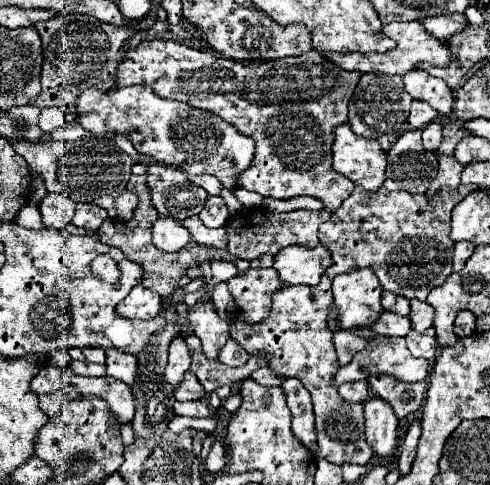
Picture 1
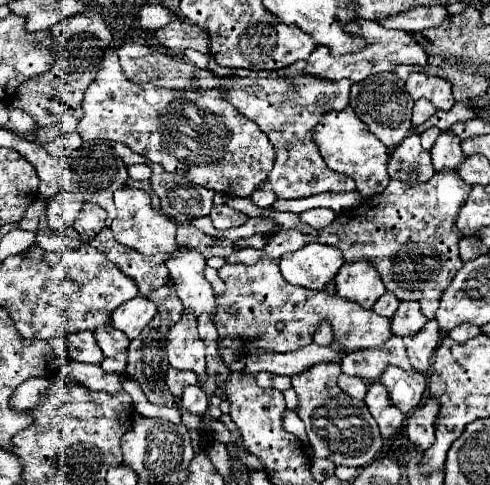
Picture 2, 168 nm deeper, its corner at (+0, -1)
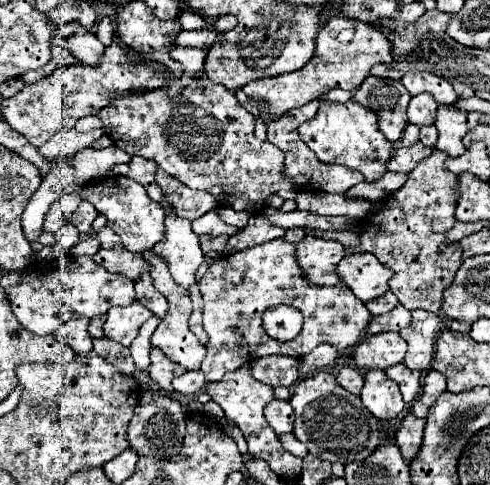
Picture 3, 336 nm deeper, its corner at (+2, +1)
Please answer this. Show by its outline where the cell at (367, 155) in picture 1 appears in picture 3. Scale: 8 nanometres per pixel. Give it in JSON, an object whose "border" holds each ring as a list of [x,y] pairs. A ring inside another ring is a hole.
{"border":[[[321,101],[317,115],[311,121],[299,125],[299,135],[321,163],[337,163],[361,171],[365,175],[365,181],[377,181],[377,177],[385,175],[385,165],[393,151],[393,143],[389,143],[379,131],[377,113],[371,113],[357,101]]]}

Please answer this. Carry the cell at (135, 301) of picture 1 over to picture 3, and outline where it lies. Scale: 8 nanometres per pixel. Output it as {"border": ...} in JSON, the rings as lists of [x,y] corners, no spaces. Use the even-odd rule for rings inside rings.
{"border":[[[139,301],[127,307],[113,307],[107,311],[107,321],[103,325],[105,337],[129,347],[139,333],[139,327],[153,317],[153,313]]]}

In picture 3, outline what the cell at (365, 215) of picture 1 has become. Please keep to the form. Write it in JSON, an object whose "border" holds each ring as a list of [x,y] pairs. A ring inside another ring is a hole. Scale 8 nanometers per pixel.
{"border":[[[433,149],[433,153],[409,173],[409,181],[393,193],[393,197],[385,199],[385,209],[365,217],[365,229],[359,233],[361,245],[347,247],[345,253],[373,253],[383,265],[395,271],[389,287],[401,305],[437,313],[443,303],[443,291],[453,283],[457,269],[463,263],[459,243],[445,243],[445,233],[455,225],[455,195],[457,175],[445,169],[445,151]]]}

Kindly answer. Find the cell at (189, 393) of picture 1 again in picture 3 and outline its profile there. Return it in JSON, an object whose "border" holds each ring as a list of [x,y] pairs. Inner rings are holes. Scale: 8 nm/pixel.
{"border":[[[157,347],[151,349],[151,367],[149,367],[151,379],[165,391],[165,395],[173,393],[171,381],[185,373],[185,367],[173,363],[169,357],[165,357]]]}

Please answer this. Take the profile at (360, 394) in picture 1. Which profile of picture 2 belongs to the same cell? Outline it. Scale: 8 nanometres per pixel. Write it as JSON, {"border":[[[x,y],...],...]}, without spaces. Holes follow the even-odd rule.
{"border":[[[343,373],[339,375],[339,387],[355,399],[363,399],[365,393],[367,393],[367,383],[363,379],[349,377],[349,375],[343,375]]]}

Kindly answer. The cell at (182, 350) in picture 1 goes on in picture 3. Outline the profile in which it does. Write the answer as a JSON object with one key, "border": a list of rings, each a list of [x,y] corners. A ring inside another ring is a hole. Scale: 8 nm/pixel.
{"border":[[[145,251],[143,253],[143,259],[151,265],[149,273],[153,277],[153,285],[159,293],[163,293],[163,297],[169,301],[169,311],[165,313],[163,321],[159,323],[159,327],[155,329],[153,337],[151,337],[151,343],[155,347],[159,347],[171,361],[177,361],[179,365],[183,365],[185,369],[199,369],[203,357],[205,357],[205,345],[199,343],[199,339],[189,331],[189,315],[191,315],[191,299],[189,299],[189,291],[181,285],[177,285],[165,265],[165,261],[161,261],[161,257],[157,257],[155,251]]]}

